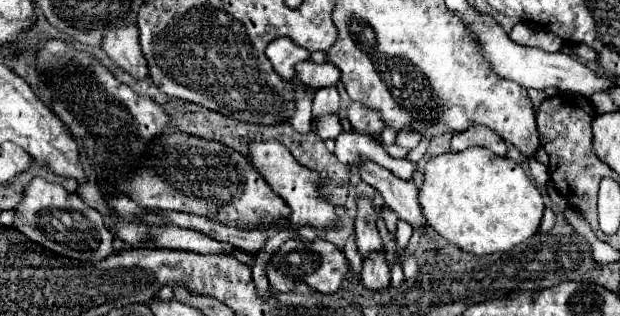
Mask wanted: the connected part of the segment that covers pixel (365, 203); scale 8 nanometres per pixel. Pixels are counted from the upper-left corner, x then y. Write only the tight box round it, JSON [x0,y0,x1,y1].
[356,199,384,259]

